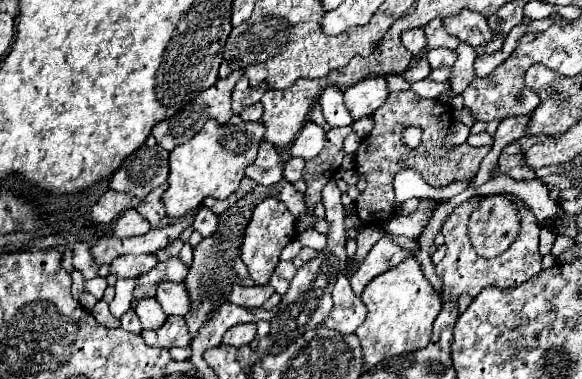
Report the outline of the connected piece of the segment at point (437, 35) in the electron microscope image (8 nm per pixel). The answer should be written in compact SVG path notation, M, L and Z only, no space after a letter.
M440 18L428 22L424 26L424 34L426 34L426 40L428 40L428 44L426 44L428 50L430 48L450 48L450 50L454 50L460 44L460 40L456 40L454 34L446 32L446 28L444 28Z

